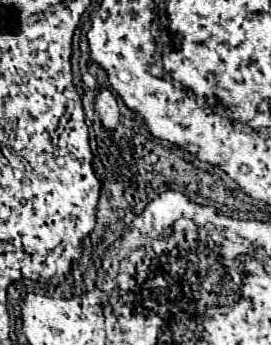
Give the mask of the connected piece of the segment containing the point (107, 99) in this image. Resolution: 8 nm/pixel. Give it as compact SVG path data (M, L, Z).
M100 89L100 95L96 97L96 113L100 115L100 121L104 129L114 131L118 127L118 103L110 89Z

